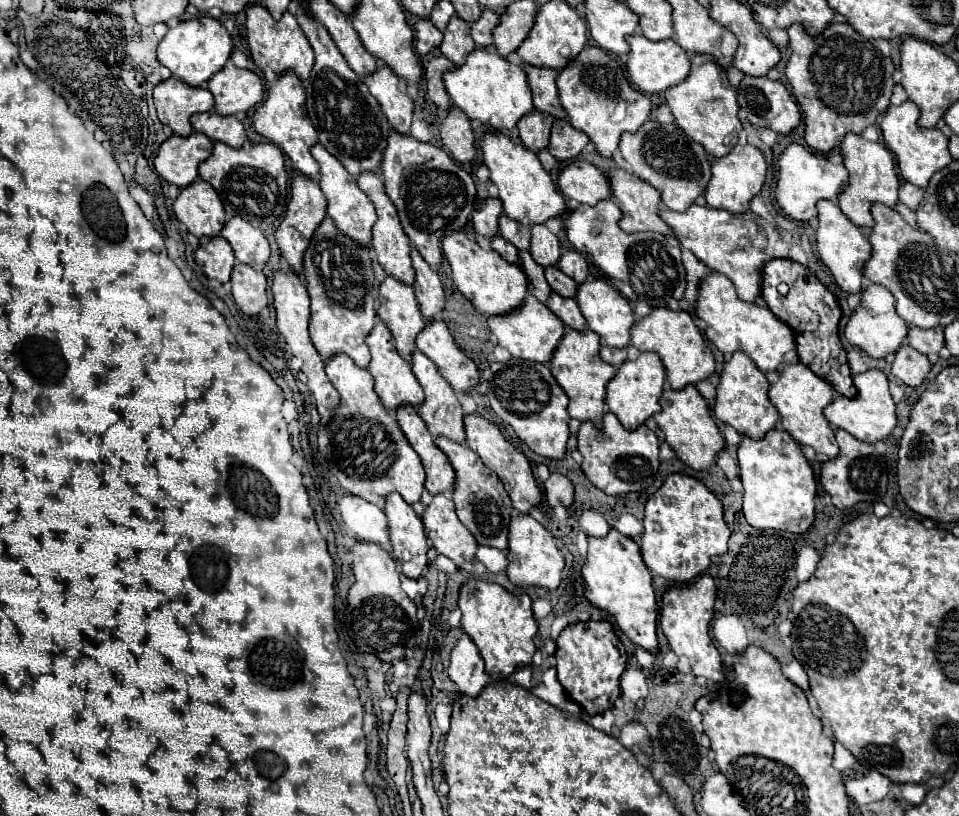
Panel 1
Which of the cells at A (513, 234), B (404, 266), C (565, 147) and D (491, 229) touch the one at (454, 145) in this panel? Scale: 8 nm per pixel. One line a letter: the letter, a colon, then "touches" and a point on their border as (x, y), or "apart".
A: apart
B: apart
C: apart
D: apart

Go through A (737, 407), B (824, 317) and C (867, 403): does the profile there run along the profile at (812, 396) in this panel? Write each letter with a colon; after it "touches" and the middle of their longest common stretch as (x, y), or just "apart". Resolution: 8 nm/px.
A: touches (773, 403)
B: touches (816, 374)
C: touches (826, 417)

